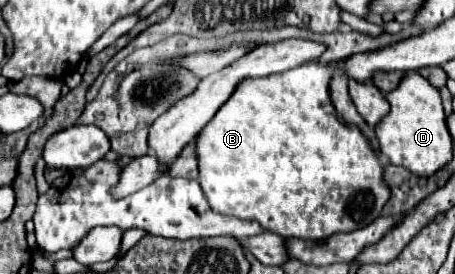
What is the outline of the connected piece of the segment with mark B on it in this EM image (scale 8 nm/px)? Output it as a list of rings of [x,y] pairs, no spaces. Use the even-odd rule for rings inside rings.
[[[305,63],[301,67],[283,71],[281,75],[269,75],[265,79],[245,79],[237,89],[235,95],[229,97],[229,101],[215,113],[215,117],[203,127],[203,131],[197,135],[197,155],[199,155],[199,183],[209,199],[209,205],[213,211],[221,215],[235,215],[245,221],[257,221],[265,231],[277,233],[283,239],[303,239],[303,241],[325,241],[335,233],[349,233],[361,227],[371,225],[379,215],[383,205],[391,197],[391,189],[383,179],[383,165],[379,163],[379,157],[375,149],[371,147],[371,141],[357,131],[355,125],[347,125],[339,119],[333,103],[329,101],[329,79],[333,75],[333,69],[327,65],[313,65]]]

